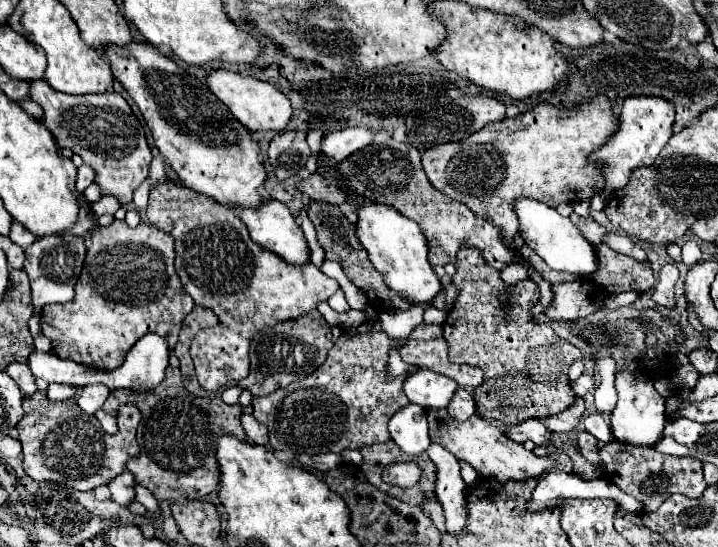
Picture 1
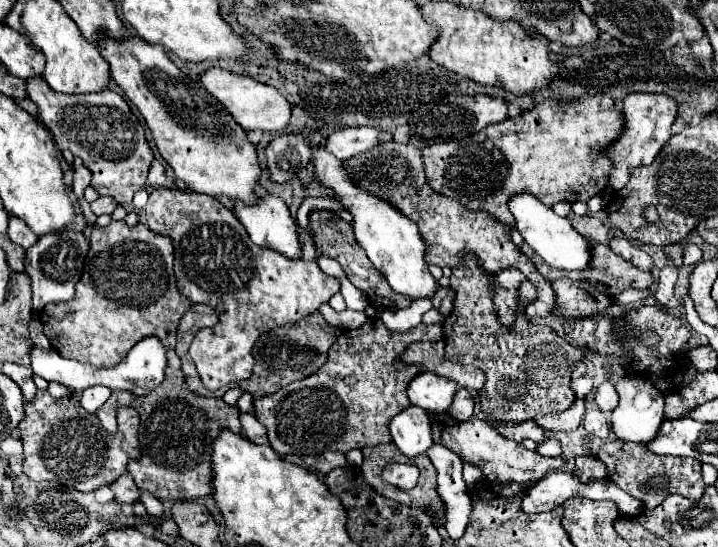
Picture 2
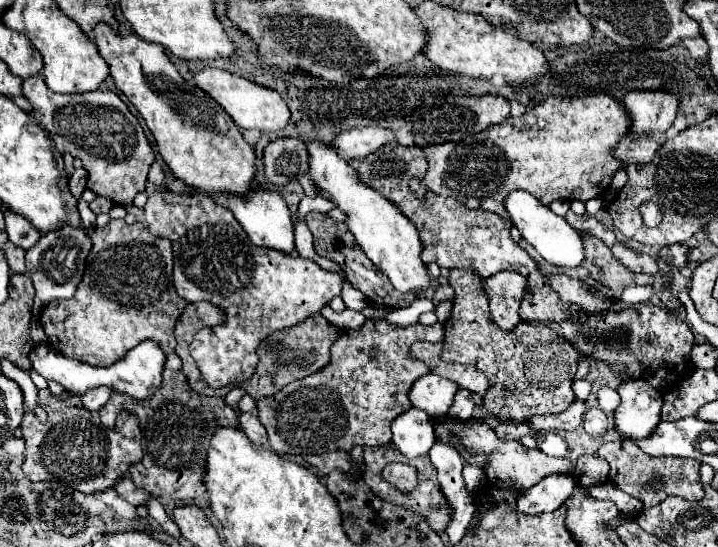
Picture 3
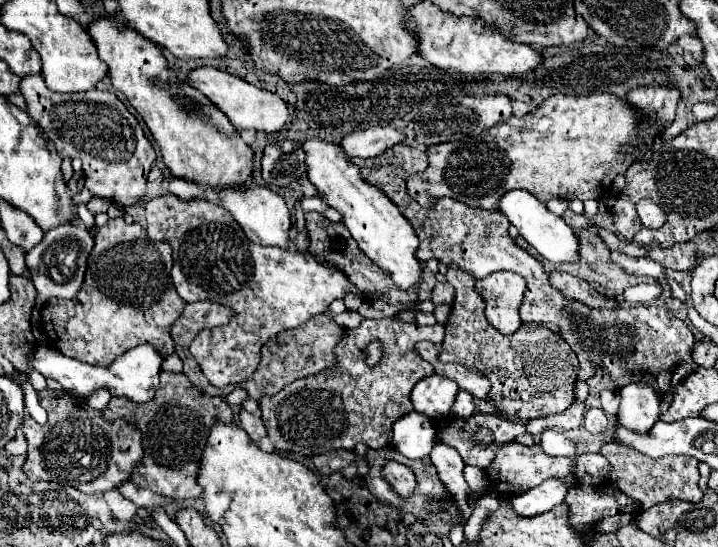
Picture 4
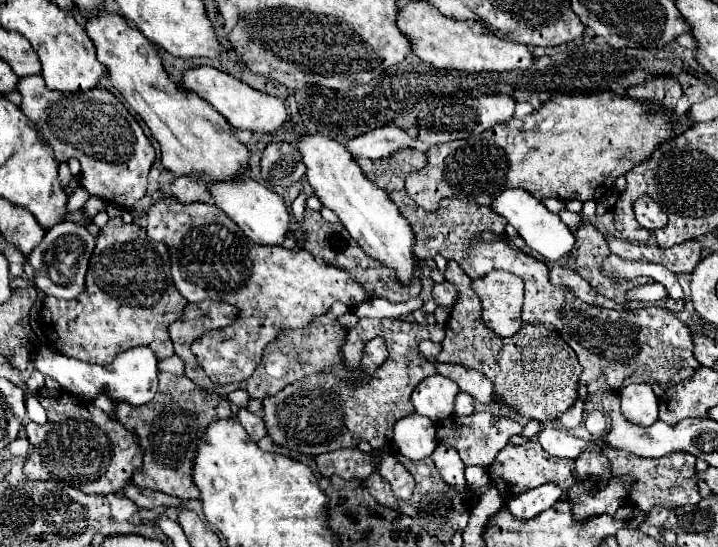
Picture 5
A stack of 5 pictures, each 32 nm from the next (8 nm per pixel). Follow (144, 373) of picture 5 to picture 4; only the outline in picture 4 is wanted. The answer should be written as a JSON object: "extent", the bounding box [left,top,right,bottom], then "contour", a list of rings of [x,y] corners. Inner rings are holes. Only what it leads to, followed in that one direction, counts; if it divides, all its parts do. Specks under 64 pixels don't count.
{"extent":[32,344,162,404],"contour":[[[42,344],[32,352],[32,368],[38,370],[44,378],[52,378],[56,382],[62,384],[62,388],[74,396],[90,396],[100,388],[110,390],[112,396],[122,396],[132,400],[134,404],[142,404],[154,398],[154,392],[158,390],[158,376],[160,376],[160,364],[162,358],[160,354],[150,346],[150,344],[140,344],[136,348],[130,348],[128,352],[124,352],[122,356],[118,356],[110,366],[102,368],[102,366],[92,366],[86,362],[80,362],[76,358],[68,358],[62,356],[62,352],[58,352],[56,348]]]}

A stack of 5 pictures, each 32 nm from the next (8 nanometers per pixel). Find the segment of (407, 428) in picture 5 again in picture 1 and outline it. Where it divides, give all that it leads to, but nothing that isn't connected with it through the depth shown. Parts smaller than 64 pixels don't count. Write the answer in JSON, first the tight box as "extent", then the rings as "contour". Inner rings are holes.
{"extent":[390,404,430,456],"contour":[[[408,404],[400,412],[396,412],[390,420],[390,434],[402,452],[410,456],[422,454],[430,446],[424,408],[420,408],[418,404]]]}

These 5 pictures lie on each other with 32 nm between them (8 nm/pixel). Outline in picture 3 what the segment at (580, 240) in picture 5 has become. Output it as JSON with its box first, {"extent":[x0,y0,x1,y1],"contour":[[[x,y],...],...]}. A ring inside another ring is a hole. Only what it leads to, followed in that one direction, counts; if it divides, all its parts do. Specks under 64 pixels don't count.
{"extent":[556,234,654,300],"contour":[[[582,234],[584,240],[584,262],[578,268],[558,267],[556,274],[568,274],[584,280],[586,284],[594,286],[608,298],[618,300],[626,286],[638,284],[654,284],[652,276],[632,274],[628,272],[618,260],[614,260],[610,248],[602,244],[602,240],[594,238],[592,234]]]}

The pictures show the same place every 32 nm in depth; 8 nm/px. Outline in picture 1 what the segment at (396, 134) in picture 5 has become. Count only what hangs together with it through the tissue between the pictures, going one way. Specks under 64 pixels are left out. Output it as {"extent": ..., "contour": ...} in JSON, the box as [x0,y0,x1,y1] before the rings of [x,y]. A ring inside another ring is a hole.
{"extent":[320,128,374,162],"contour":[[[344,128],[338,132],[326,134],[320,150],[326,156],[332,156],[338,162],[342,162],[348,156],[352,156],[354,152],[368,148],[370,144],[374,144],[374,130],[370,130],[370,128]]]}

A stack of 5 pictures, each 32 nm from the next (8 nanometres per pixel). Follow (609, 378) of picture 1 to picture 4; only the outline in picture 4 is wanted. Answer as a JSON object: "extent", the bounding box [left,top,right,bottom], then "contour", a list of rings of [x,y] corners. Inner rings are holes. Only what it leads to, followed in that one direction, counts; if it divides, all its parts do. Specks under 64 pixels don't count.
{"extent":[600,390,620,416],"contour":[[[606,390],[600,392],[600,402],[602,402],[602,410],[616,416],[618,414],[618,404],[620,404],[620,394],[614,390]]]}

